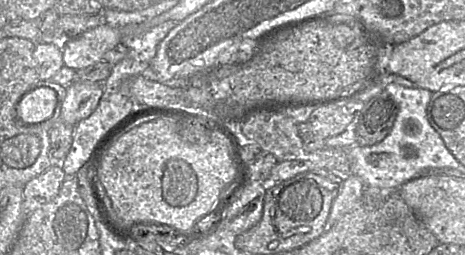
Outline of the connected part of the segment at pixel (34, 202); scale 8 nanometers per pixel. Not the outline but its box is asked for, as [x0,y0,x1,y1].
[23,165,66,216]

